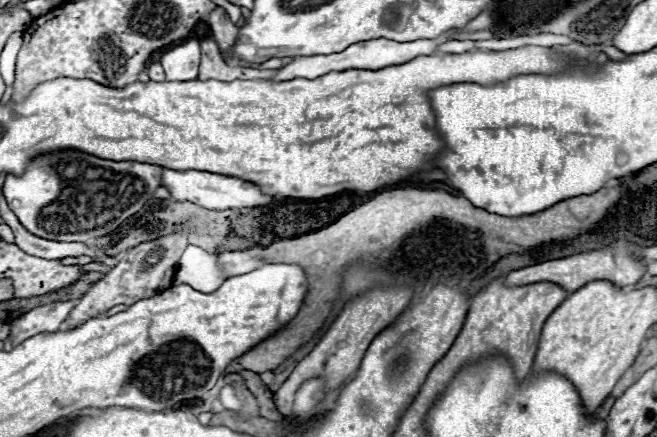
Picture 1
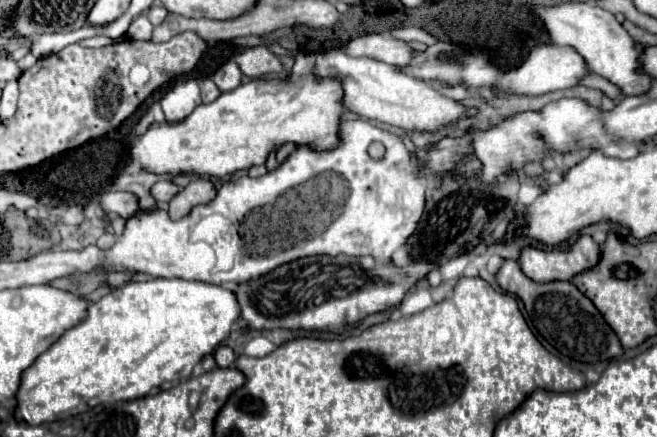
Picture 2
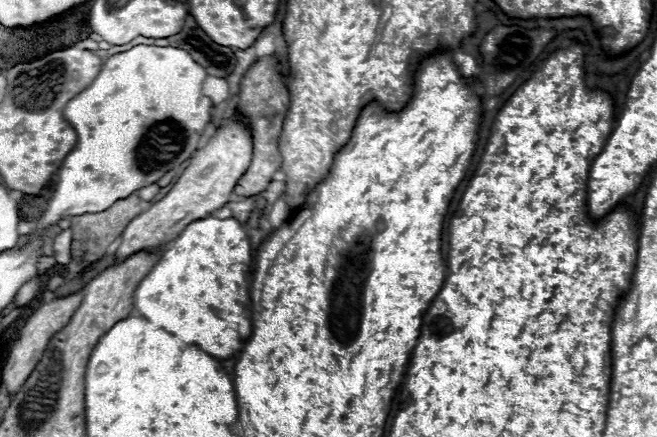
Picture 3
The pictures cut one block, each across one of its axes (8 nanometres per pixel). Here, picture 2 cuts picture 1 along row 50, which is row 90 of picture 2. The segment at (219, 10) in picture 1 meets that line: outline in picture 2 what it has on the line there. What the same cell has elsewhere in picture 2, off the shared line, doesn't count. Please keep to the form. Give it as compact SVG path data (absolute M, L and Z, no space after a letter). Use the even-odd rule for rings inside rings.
M228 60L226 64L222 64L214 74L212 74L212 80L216 82L216 86L222 90L222 92L230 92L234 88L240 86L242 82L242 72L238 68L238 64L234 60Z

